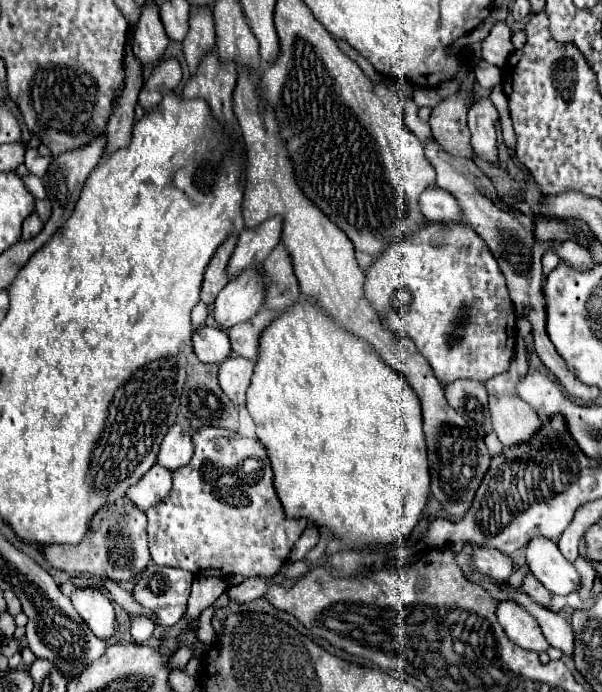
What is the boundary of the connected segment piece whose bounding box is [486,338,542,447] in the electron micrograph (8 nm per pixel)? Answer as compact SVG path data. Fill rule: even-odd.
M517 338L515 352L510 369L506 373L500 373L500 375L492 377L490 381L486 381L486 387L488 387L488 393L490 393L492 425L494 425L494 431L496 431L498 439L506 447L514 447L514 445L520 445L520 443L528 443L538 433L538 429L542 427L536 411L532 411L532 407L528 407L528 403L524 403L522 399L518 399L518 395L514 391L516 381L520 377L524 377L526 375L526 369L528 369L528 363L526 363L526 345L523 338Z

